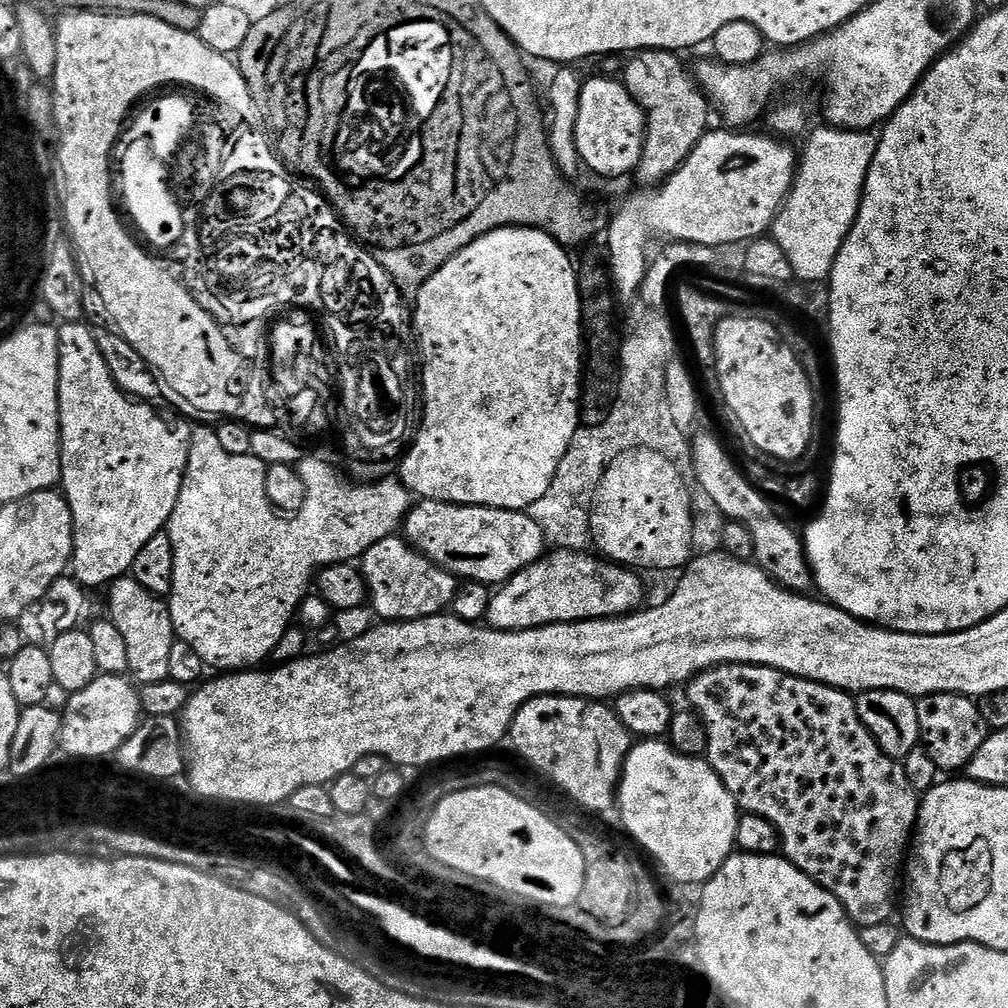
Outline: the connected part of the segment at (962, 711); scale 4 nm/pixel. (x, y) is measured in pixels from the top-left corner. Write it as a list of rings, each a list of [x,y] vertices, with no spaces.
[[[934,694],[921,696],[916,700],[918,710],[918,726],[922,747],[934,758],[941,773],[956,774],[967,769],[970,758],[978,754],[978,746],[986,742],[989,726],[982,718],[979,703],[975,699],[954,694]]]

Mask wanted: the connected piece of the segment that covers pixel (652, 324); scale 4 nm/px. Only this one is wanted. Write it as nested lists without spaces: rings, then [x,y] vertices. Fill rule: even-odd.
[[[641,311],[638,316],[640,332],[630,332],[628,341],[618,348],[620,393],[610,418],[594,429],[594,434],[578,434],[570,442],[550,490],[538,498],[530,514],[538,526],[542,526],[545,541],[557,549],[569,548],[583,552],[593,543],[592,501],[606,474],[608,465],[630,448],[649,448],[677,462],[692,459],[689,437],[684,436],[673,423],[666,398],[666,370],[674,360],[672,354],[672,324],[667,315]]]

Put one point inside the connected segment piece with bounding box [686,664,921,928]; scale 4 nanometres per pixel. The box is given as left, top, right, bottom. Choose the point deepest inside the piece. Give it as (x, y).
(793, 751)

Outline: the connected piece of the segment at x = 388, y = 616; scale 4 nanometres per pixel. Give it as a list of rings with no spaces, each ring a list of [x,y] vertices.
[[[399,535],[374,542],[374,546],[366,550],[362,557],[362,573],[367,584],[370,607],[384,622],[421,620],[427,616],[441,615],[451,605],[458,591],[457,577],[439,568],[433,560],[417,552],[407,539]]]

